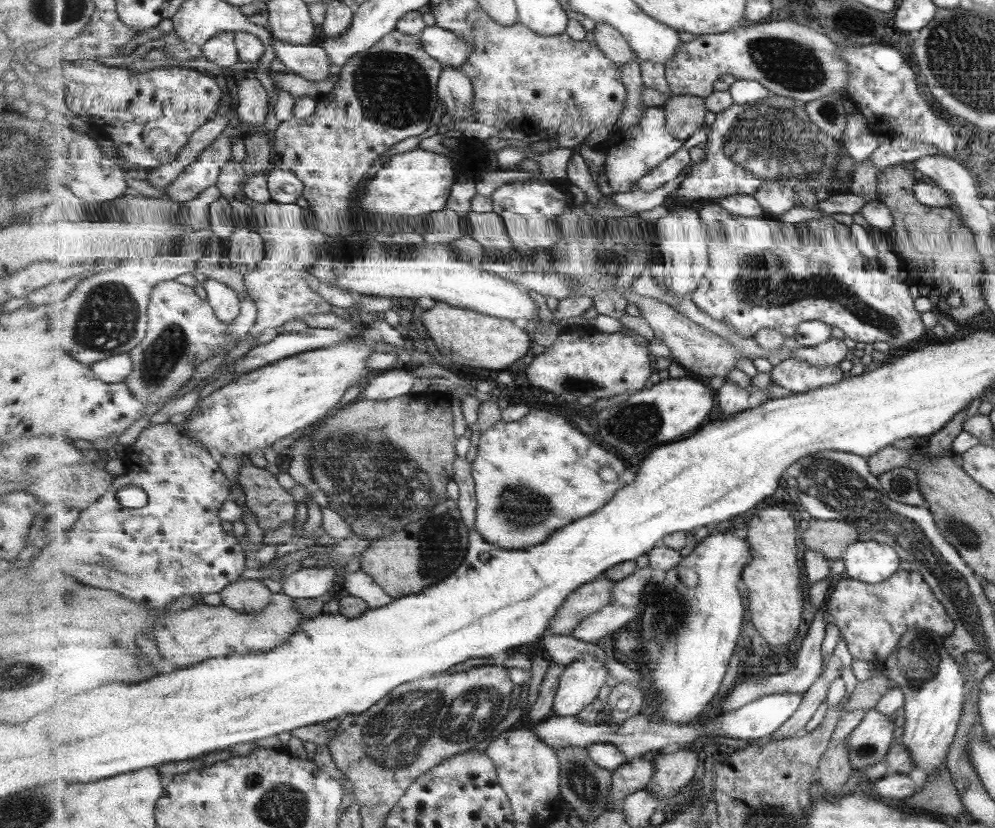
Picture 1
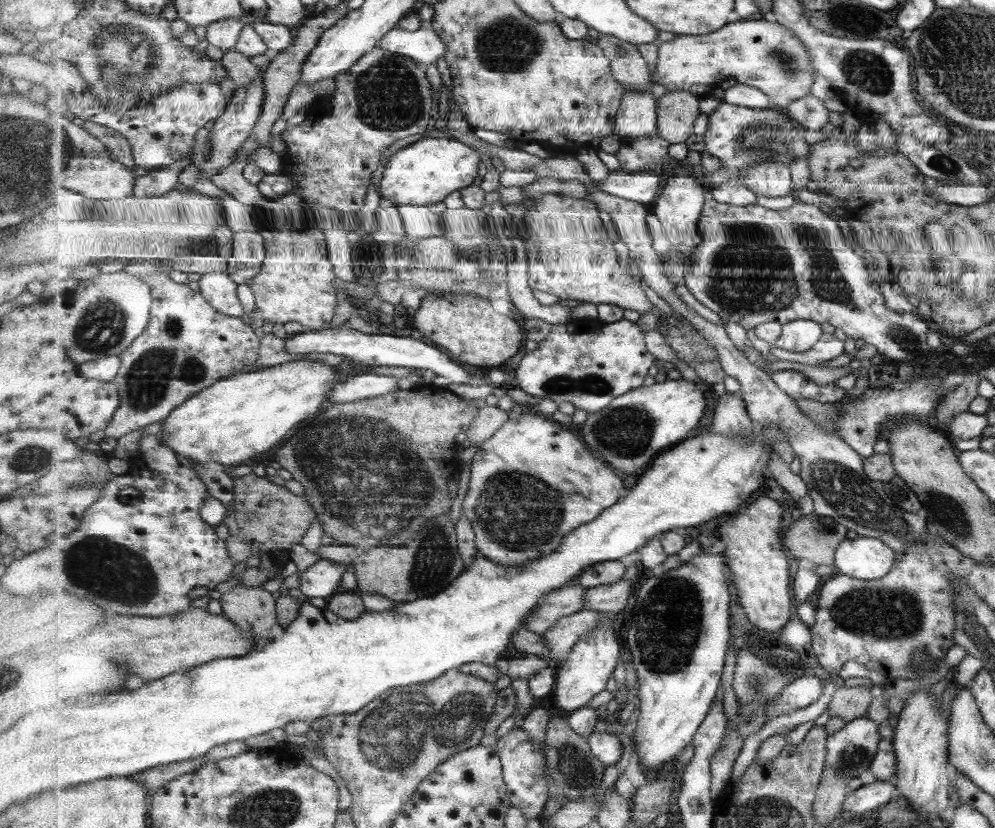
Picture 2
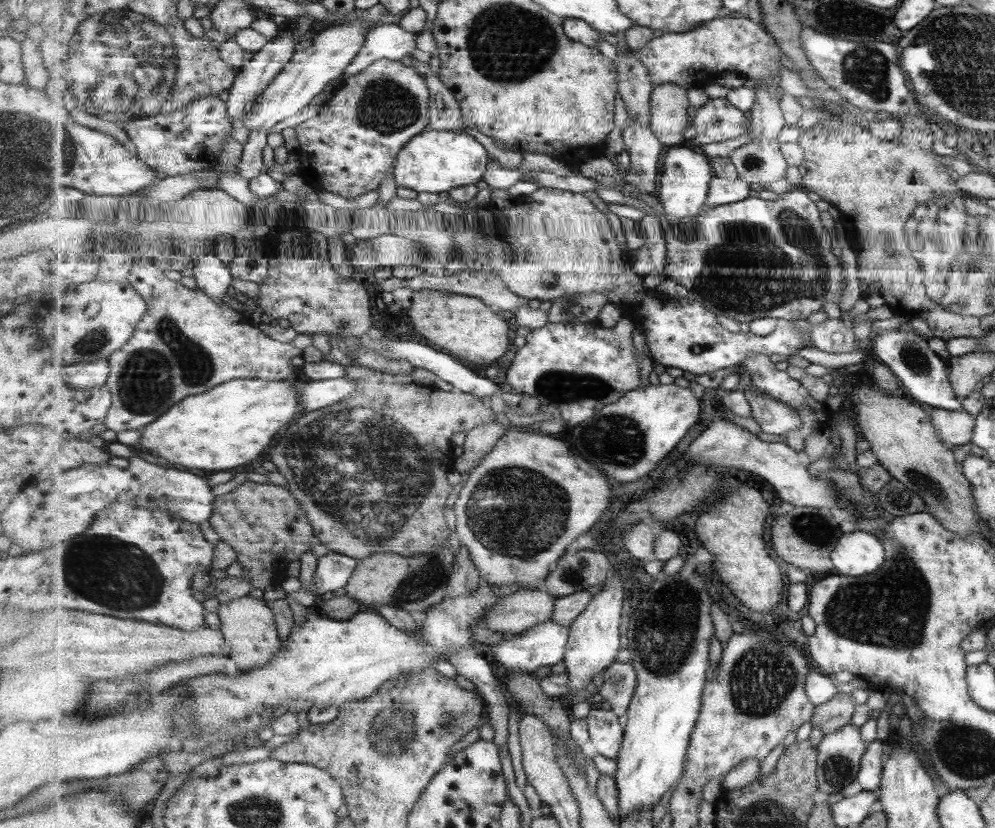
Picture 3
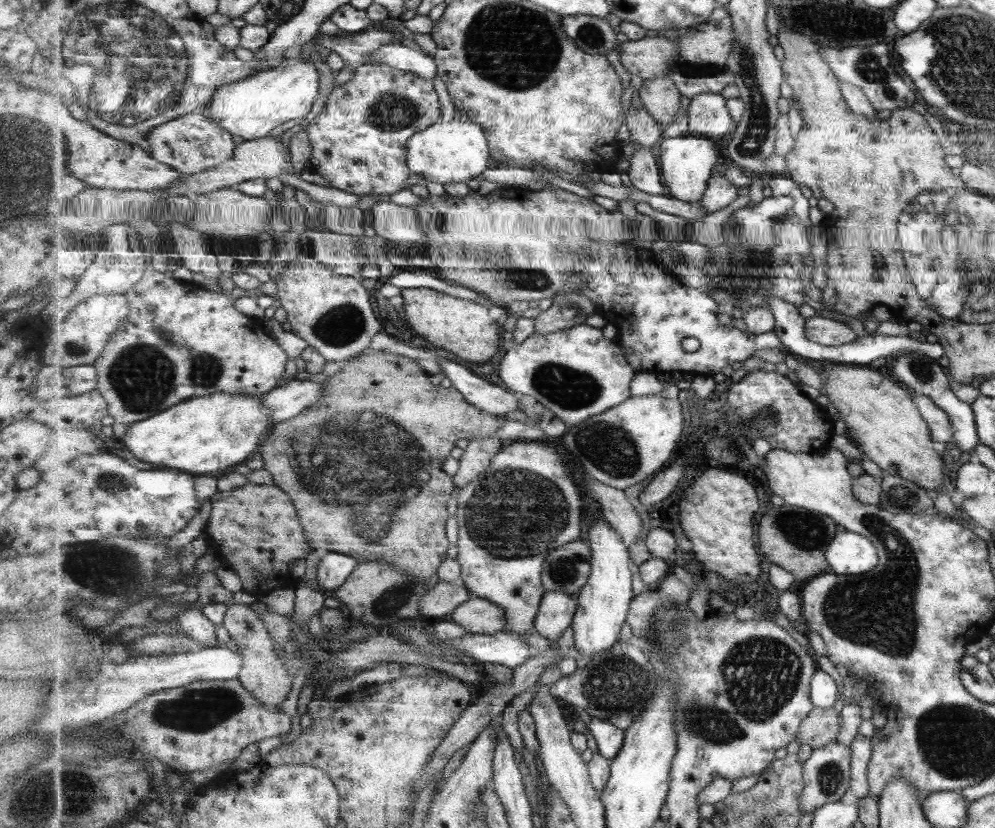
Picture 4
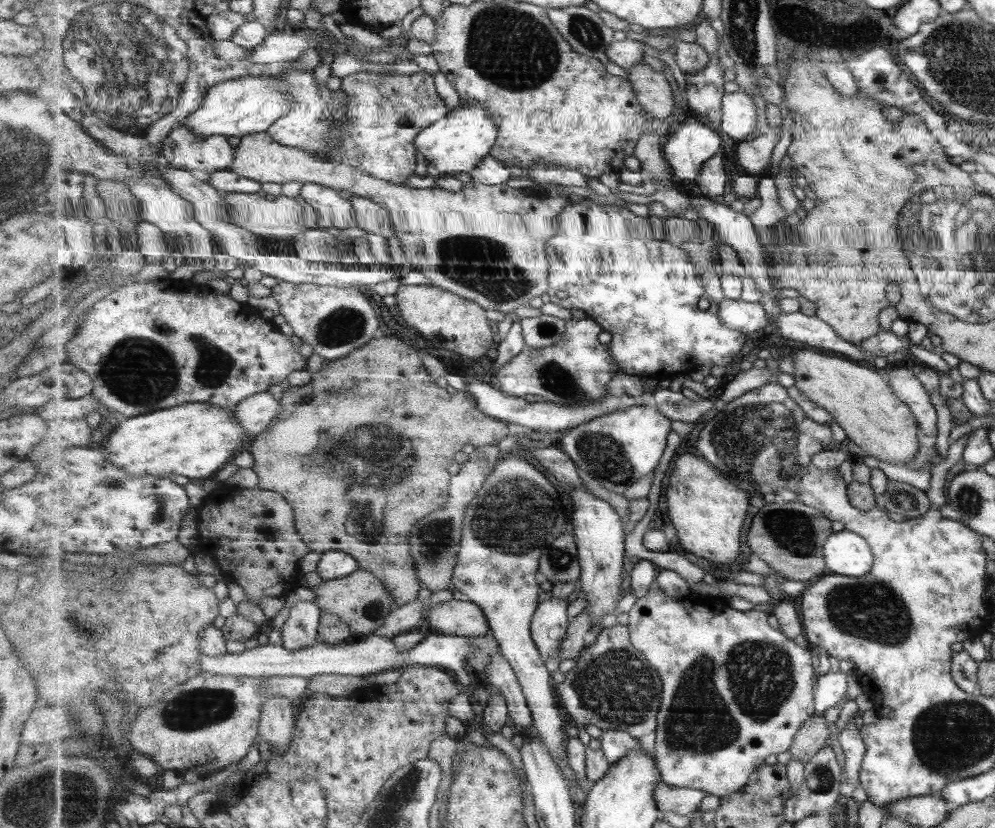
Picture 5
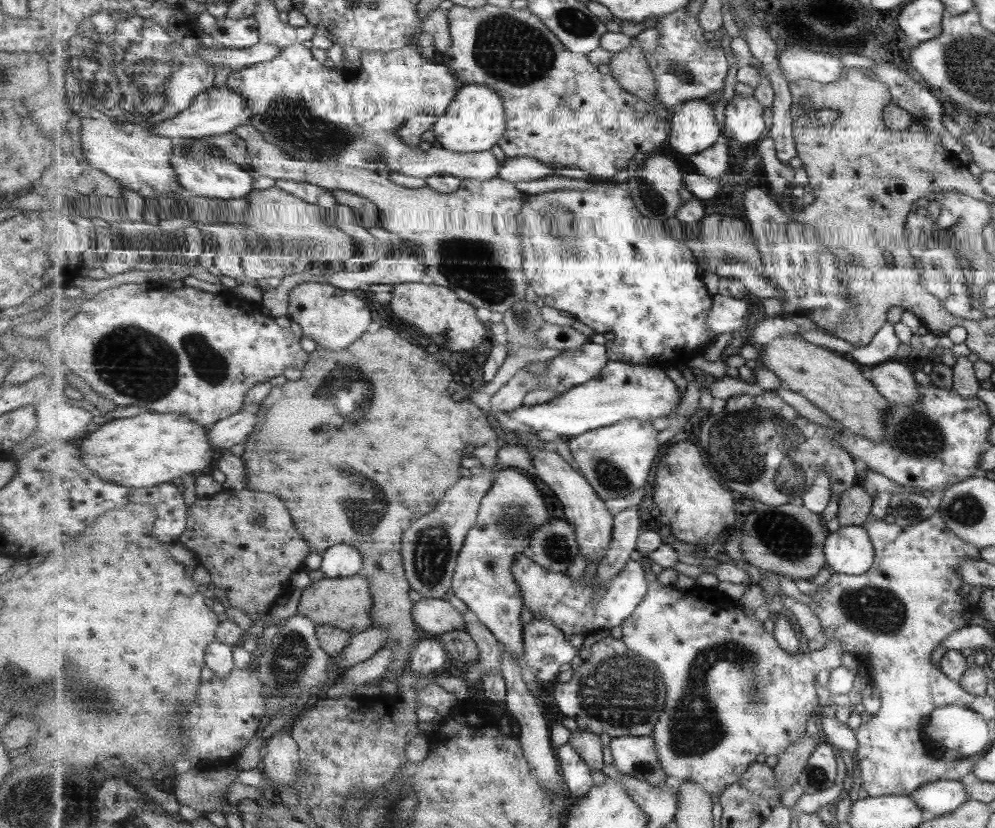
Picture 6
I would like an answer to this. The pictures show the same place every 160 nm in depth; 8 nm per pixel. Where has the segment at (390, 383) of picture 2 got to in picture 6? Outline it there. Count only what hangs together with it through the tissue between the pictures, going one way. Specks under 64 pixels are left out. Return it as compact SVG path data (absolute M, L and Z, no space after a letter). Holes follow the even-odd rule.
M260 403L245 404L237 414L216 422L208 432L212 445L218 450L228 451L235 444L245 443L257 424L259 413Z

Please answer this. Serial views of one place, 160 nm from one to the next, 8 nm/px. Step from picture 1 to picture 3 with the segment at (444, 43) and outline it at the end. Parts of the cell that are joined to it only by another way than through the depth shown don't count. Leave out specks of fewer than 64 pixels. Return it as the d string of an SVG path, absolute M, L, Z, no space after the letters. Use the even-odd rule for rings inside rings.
M389 23L373 27L365 37L364 47L345 69L343 78L359 74L378 60L405 60L417 50L416 38L415 32L407 32L400 24Z

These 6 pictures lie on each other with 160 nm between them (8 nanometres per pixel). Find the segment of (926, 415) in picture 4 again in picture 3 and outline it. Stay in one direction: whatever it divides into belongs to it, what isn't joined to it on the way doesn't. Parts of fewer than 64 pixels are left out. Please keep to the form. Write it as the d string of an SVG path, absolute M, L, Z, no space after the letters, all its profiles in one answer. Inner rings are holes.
M931 409L932 422L940 433L940 441L946 445L957 446L970 442L973 416L967 414L964 410L941 410Z

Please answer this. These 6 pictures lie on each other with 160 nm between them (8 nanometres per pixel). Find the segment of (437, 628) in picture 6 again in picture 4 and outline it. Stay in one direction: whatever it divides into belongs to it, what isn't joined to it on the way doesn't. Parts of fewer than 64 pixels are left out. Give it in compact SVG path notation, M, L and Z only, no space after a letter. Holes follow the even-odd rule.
M474 596L452 612L452 621L473 634L492 635L508 628L504 607L489 599Z

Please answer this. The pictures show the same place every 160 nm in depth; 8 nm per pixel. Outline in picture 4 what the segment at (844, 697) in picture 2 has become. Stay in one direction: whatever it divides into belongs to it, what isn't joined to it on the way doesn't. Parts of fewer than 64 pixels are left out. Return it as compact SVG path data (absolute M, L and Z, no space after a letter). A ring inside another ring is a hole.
M815 707L809 717L803 722L801 726L800 734L798 735L798 742L802 744L809 745L813 750L819 748L825 748L832 742L838 740L840 734L841 723L839 727L839 720L842 719L835 708L821 709Z

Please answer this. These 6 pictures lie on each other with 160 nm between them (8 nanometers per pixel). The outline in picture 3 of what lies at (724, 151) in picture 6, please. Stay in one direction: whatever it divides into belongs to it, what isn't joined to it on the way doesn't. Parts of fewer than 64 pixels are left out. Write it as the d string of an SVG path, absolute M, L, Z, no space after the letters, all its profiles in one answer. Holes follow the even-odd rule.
M714 176L708 194L708 201L703 210L742 202L749 198L749 192L751 192L751 187L746 180Z

